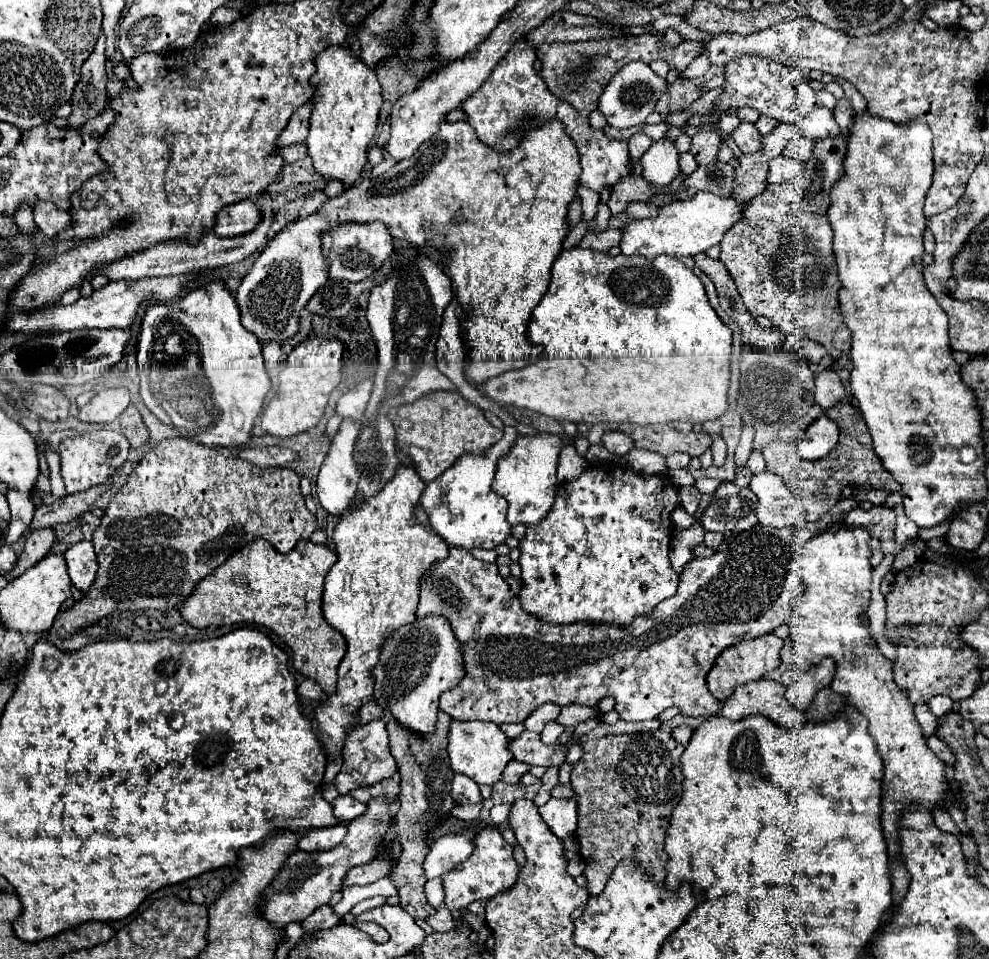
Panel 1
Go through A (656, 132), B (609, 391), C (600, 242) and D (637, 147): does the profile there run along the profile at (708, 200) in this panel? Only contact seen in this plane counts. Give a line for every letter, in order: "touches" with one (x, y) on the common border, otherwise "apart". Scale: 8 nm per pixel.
A: apart
B: touches (647, 258)
C: touches (620, 237)
D: apart

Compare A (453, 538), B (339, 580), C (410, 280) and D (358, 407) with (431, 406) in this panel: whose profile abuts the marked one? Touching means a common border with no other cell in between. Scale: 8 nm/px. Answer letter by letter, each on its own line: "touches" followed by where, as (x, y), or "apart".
A: touches (466, 453)
B: touches (417, 473)
C: touches (410, 402)
D: apart

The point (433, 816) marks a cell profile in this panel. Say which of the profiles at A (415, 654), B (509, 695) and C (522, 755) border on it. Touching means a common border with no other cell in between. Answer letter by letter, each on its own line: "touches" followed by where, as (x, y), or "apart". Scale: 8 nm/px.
A: touches (412, 729)
B: touches (446, 712)
C: apart

